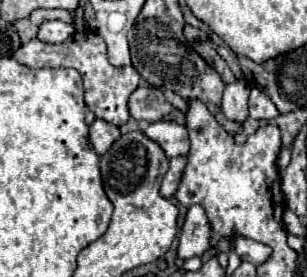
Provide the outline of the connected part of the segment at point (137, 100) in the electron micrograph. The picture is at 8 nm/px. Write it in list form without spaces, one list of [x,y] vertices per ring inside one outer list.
[[[140,86],[132,92],[130,100],[128,100],[128,108],[130,108],[130,116],[138,122],[158,122],[162,120],[166,114],[172,112],[172,104],[166,102],[166,98],[162,96],[162,92]]]

